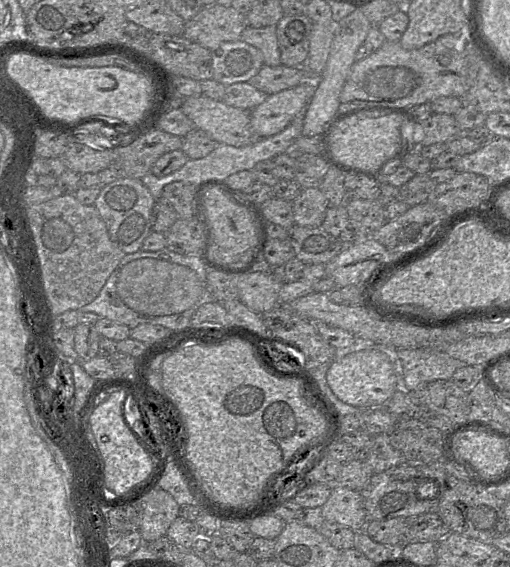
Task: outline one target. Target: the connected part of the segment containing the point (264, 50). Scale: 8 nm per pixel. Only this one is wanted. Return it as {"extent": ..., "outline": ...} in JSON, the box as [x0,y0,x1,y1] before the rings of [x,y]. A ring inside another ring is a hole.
{"extent":[240,26,281,66],"outline":[[[247,26],[240,39],[261,51],[265,65],[277,66],[281,64],[276,26]]]}

